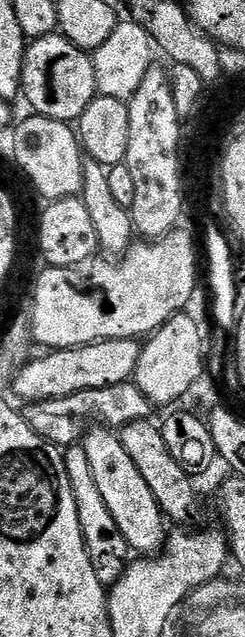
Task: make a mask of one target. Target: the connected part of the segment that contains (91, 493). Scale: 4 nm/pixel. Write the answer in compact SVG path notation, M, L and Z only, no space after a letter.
M82 445L67 448L64 451L66 473L70 477L70 489L74 489L74 501L78 501L78 521L82 525L82 537L86 549L90 553L90 561L94 565L94 573L98 573L98 581L106 589L110 589L122 577L126 564L130 559L130 548L118 529L114 516L106 505L105 498L97 488L97 482L90 471L89 458Z

